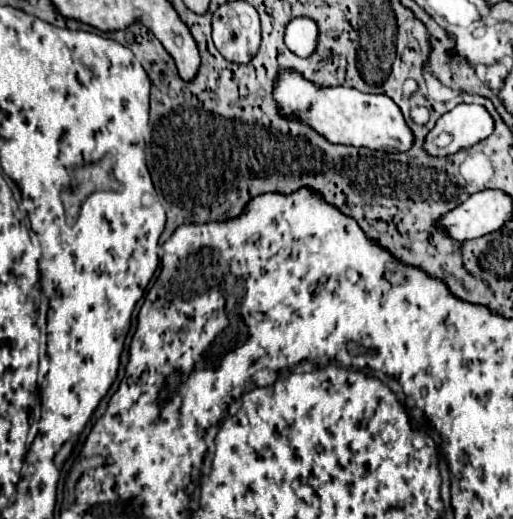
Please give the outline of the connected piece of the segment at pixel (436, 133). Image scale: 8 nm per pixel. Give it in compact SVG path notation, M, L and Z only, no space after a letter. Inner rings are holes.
M461 103L439 118L425 139L425 149L431 155L457 153L463 147L487 139L493 127L495 123L483 105Z

